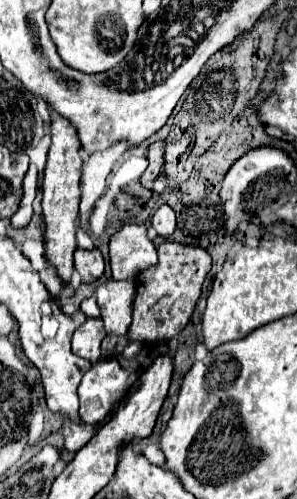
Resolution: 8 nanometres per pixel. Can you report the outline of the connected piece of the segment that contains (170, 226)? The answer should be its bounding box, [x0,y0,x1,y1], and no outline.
[151,206,177,236]

